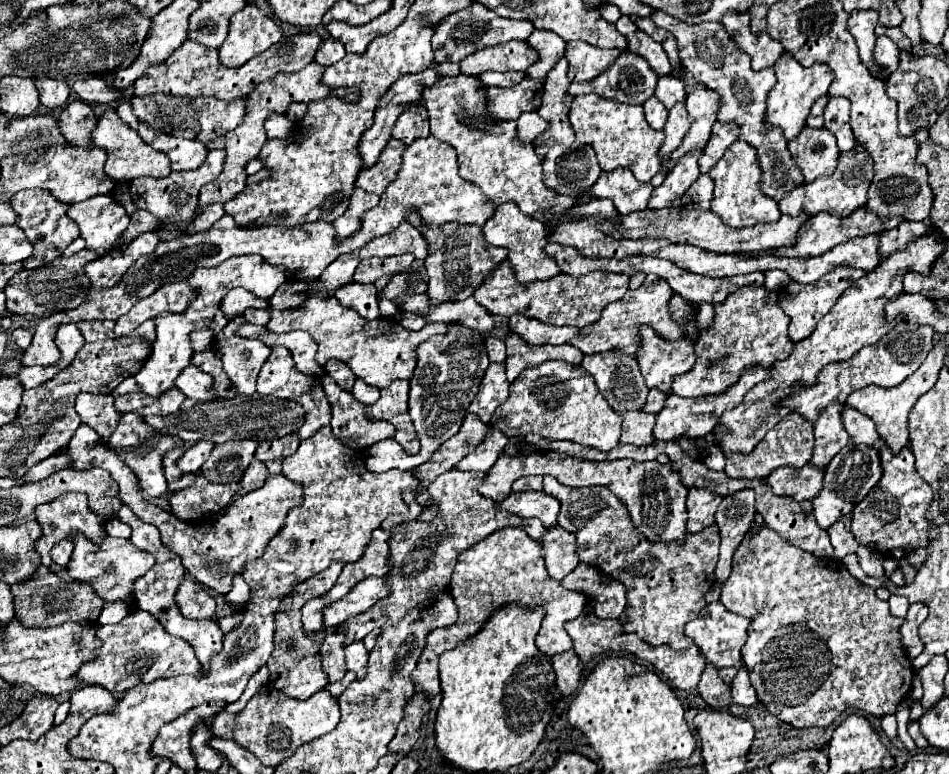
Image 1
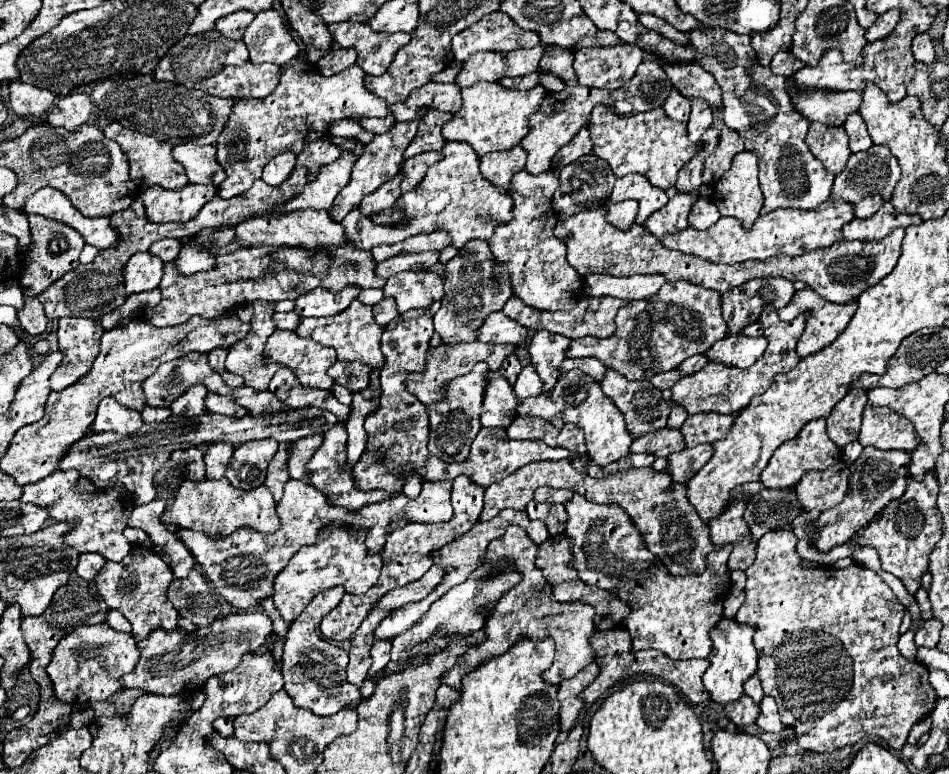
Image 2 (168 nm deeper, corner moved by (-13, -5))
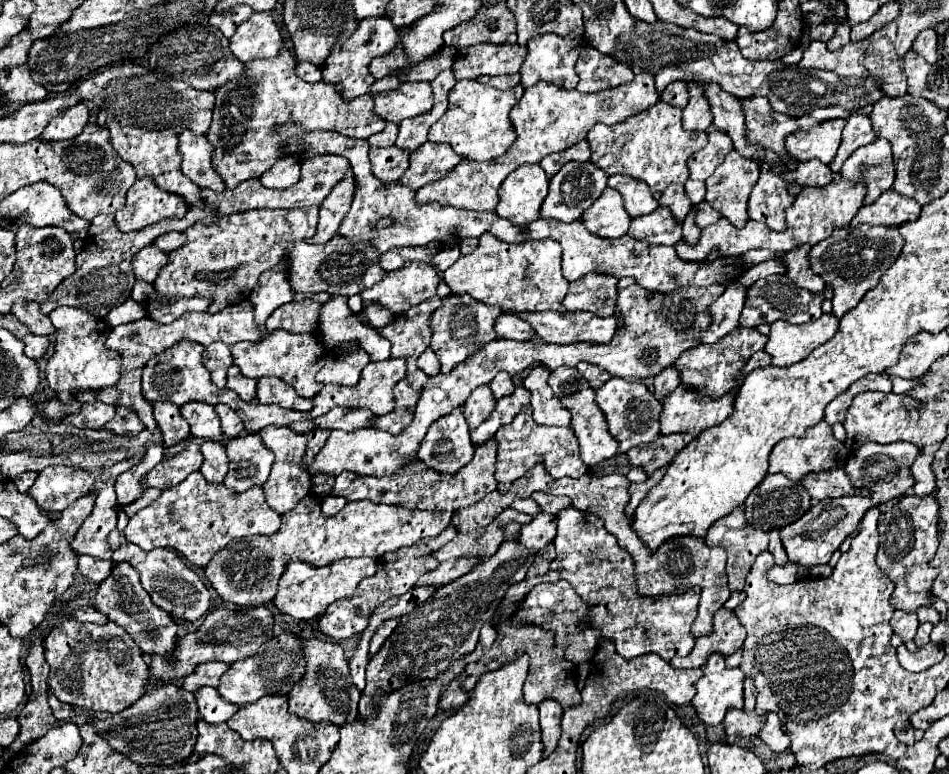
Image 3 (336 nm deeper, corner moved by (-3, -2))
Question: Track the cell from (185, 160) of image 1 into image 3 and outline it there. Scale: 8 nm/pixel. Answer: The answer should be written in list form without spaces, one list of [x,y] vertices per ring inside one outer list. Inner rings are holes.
[[[181,132],[179,140],[181,140],[179,148],[183,154],[183,162],[181,162],[183,174],[201,188],[223,192],[225,182],[211,166],[211,144],[207,136],[205,134],[199,136],[195,132]]]

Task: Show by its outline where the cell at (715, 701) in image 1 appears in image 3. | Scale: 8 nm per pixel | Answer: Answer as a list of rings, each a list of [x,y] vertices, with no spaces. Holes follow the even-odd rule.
[[[729,710],[723,726],[727,736],[757,736],[765,726],[765,716],[745,710]]]

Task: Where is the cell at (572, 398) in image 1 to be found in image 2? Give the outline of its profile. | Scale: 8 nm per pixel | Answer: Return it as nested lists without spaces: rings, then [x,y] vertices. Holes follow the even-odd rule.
[[[571,369],[567,373],[561,373],[555,387],[549,393],[541,393],[539,397],[529,397],[517,407],[517,415],[521,417],[541,417],[545,421],[553,421],[555,417],[561,417],[567,423],[573,423],[583,429],[585,433],[585,445],[587,453],[595,463],[607,465],[617,461],[619,457],[629,453],[633,437],[627,435],[627,425],[623,419],[623,413],[617,409],[617,405],[601,391],[601,383],[591,379],[579,369]]]

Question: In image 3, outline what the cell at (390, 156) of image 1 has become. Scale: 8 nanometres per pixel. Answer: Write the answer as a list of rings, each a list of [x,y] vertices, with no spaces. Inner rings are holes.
[[[425,142],[415,152],[411,152],[411,166],[401,176],[399,184],[419,190],[425,184],[445,178],[461,160],[463,156],[453,152],[453,148],[447,144]]]

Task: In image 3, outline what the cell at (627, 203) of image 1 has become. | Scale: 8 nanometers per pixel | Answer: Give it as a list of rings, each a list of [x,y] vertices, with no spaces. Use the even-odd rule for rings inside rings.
[[[613,174],[609,176],[609,186],[623,196],[623,206],[631,218],[651,214],[659,206],[657,200],[651,196],[647,184],[641,180],[623,174]]]

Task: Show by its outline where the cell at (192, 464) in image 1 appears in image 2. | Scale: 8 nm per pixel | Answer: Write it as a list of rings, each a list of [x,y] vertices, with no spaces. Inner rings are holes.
[[[215,443],[209,445],[209,449],[205,451],[205,465],[207,465],[207,479],[221,479],[225,475],[227,469],[227,461],[233,455],[233,445],[229,443]]]

